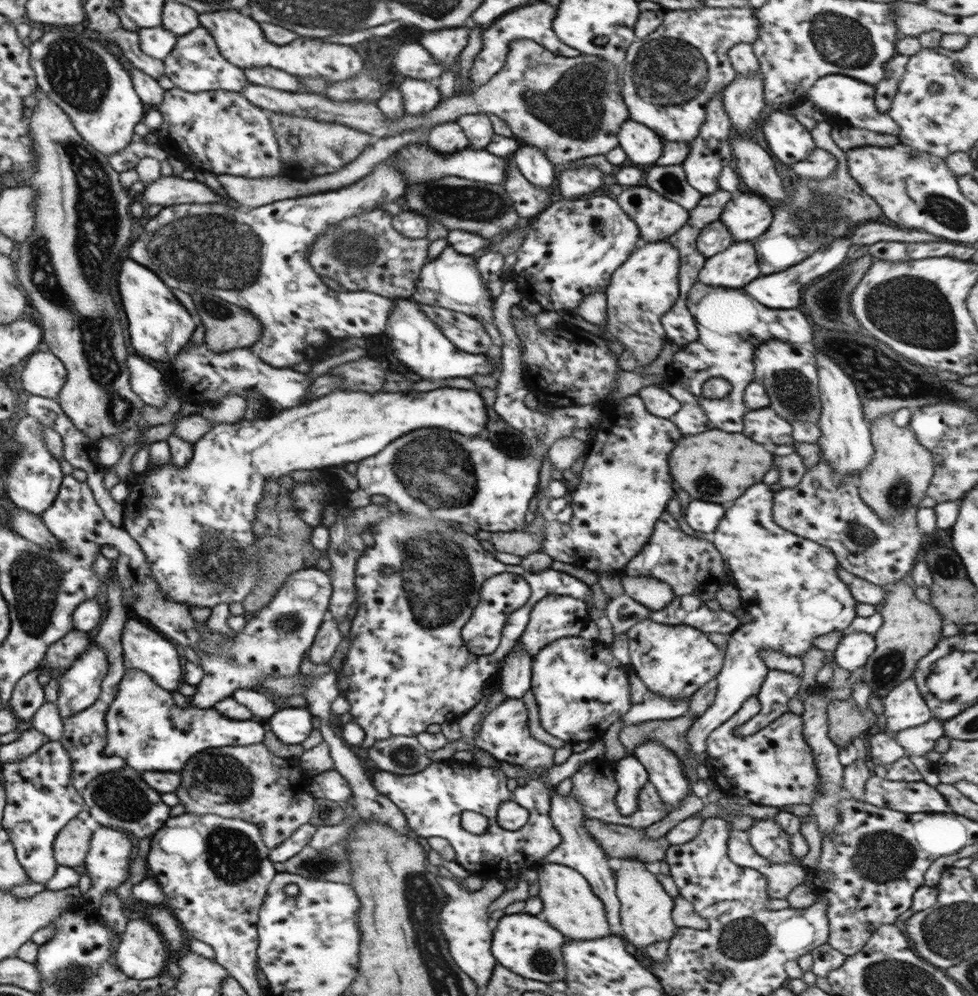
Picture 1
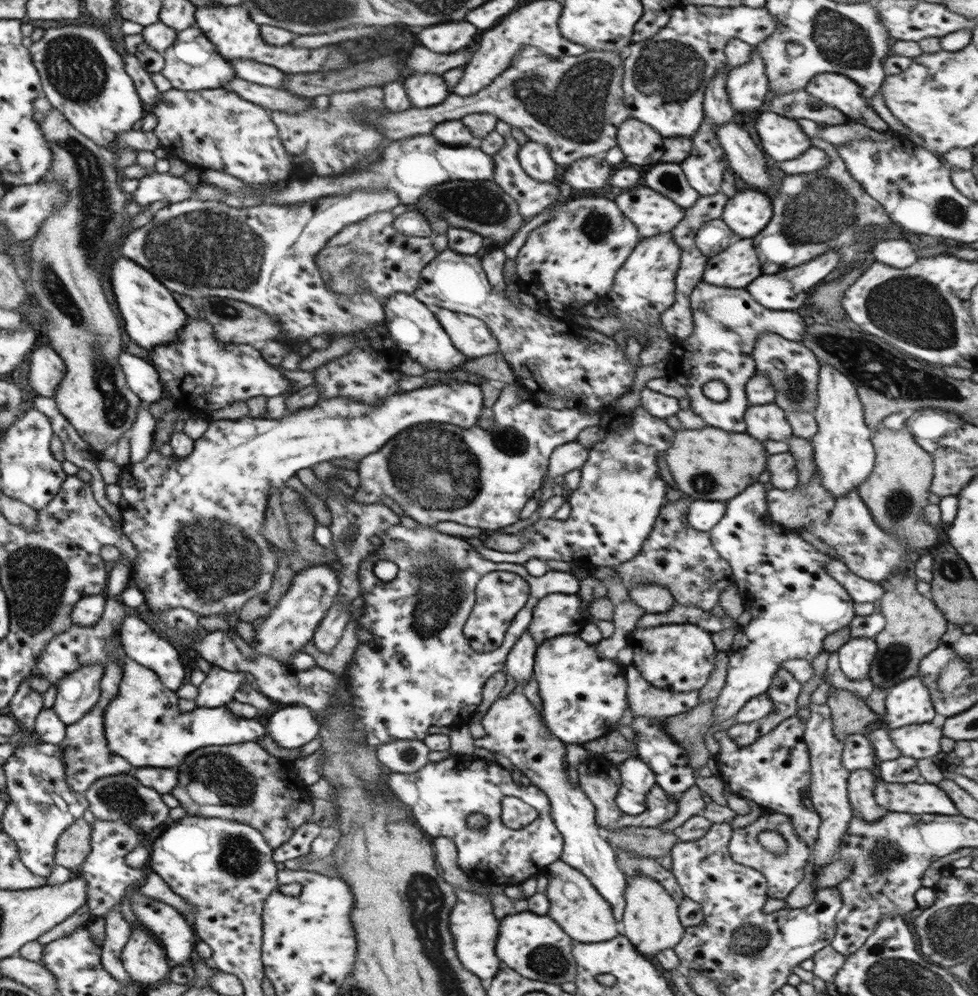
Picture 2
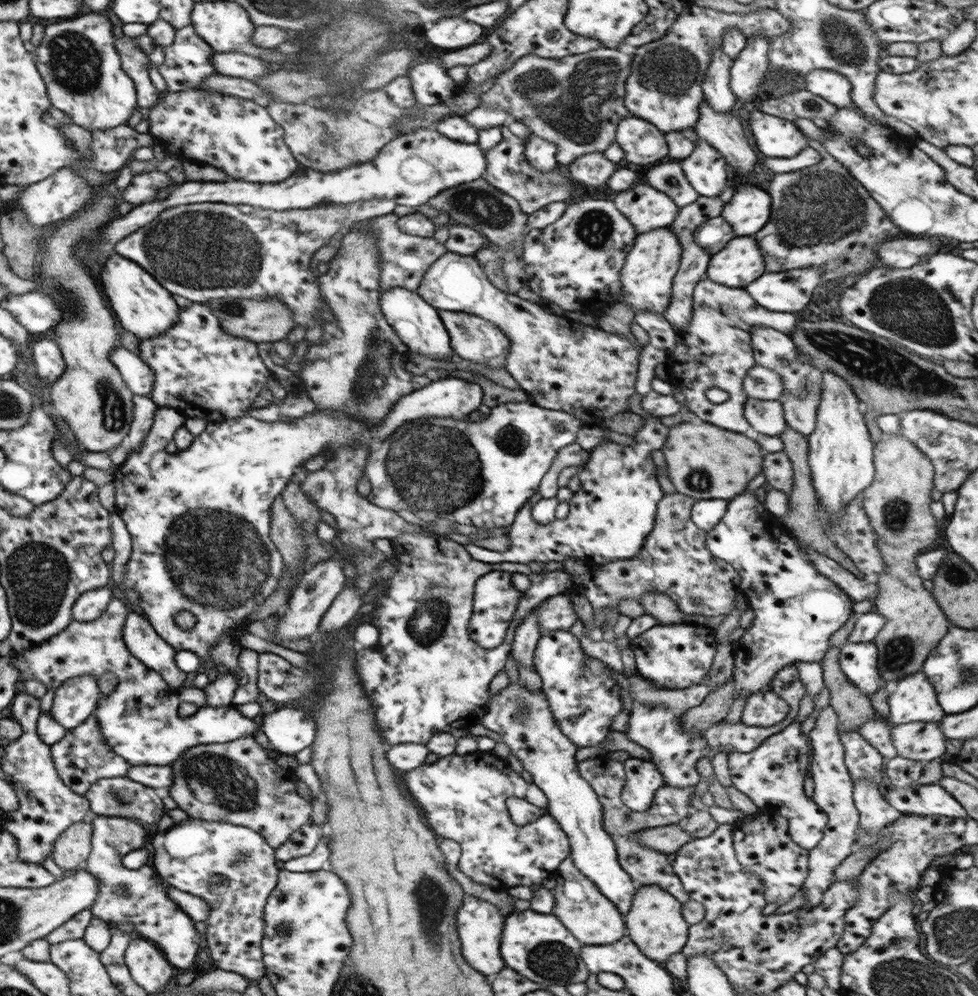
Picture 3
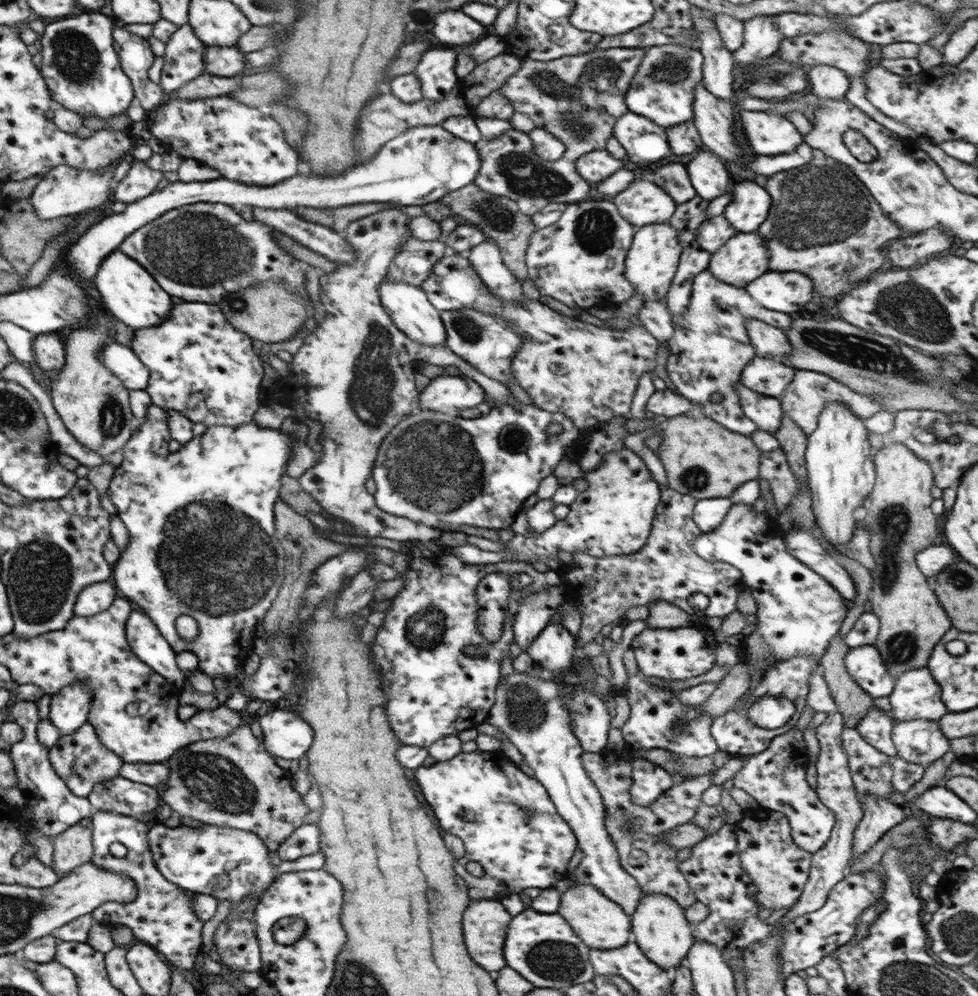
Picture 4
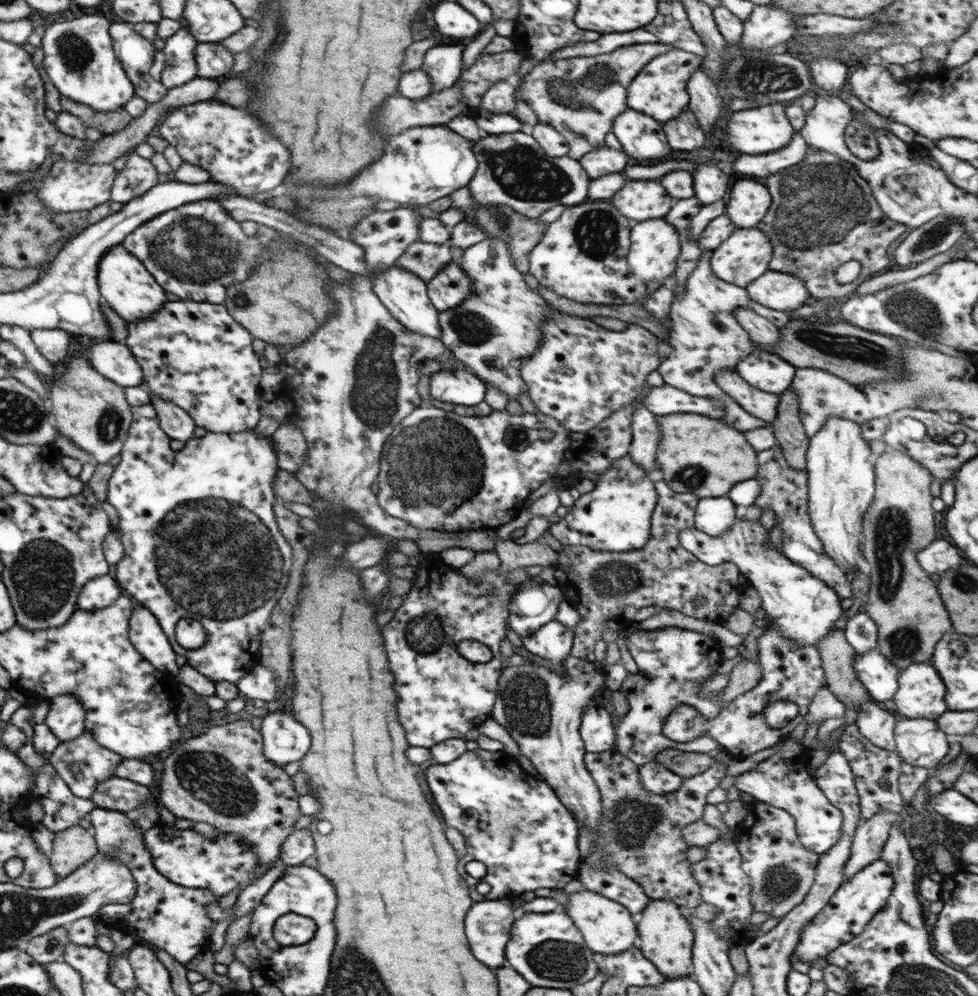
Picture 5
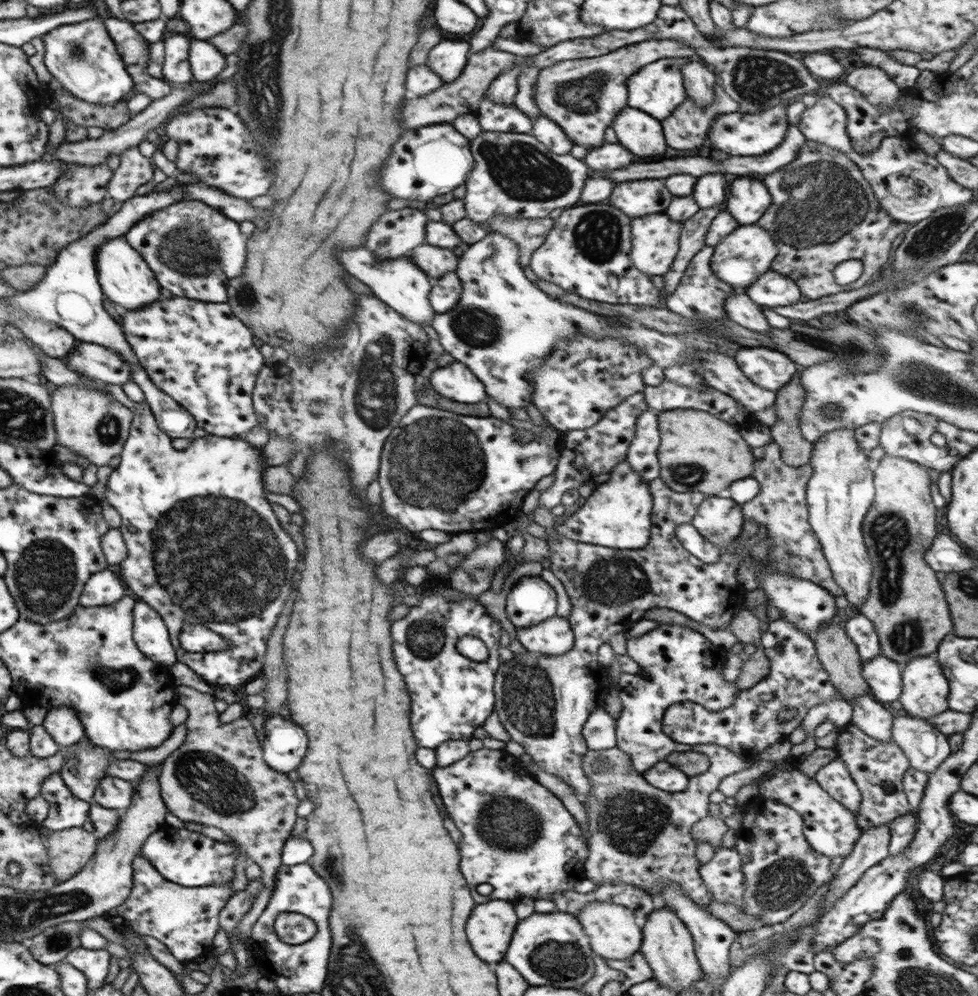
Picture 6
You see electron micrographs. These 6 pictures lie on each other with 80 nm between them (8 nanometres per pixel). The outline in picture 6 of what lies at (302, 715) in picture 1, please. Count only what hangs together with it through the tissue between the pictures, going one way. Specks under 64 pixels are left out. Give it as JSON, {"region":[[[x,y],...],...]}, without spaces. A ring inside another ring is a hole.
{"region":[[[273,716],[263,724],[262,758],[273,772],[287,775],[301,763],[307,738],[297,724],[281,717]]]}

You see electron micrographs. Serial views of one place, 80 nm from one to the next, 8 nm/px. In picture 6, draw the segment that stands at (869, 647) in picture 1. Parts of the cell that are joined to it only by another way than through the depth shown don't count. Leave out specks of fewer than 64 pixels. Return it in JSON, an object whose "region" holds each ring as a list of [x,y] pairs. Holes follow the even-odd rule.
{"region":[[[879,654],[863,661],[861,676],[868,684],[869,696],[887,705],[901,696],[901,666]]]}

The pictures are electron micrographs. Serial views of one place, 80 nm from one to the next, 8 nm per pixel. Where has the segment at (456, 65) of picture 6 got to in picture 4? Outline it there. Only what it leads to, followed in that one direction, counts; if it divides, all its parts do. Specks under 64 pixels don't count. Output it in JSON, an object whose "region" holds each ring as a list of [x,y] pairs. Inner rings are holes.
{"region":[[[444,47],[430,49],[421,55],[412,73],[419,79],[422,98],[439,100],[454,87],[458,79],[454,73],[458,50],[455,47]]]}

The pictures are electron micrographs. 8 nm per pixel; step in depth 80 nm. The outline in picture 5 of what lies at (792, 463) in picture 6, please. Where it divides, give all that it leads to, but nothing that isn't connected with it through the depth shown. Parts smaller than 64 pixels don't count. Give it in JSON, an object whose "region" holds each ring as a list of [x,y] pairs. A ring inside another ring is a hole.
{"region":[[[790,387],[778,396],[776,419],[769,428],[786,463],[795,470],[804,470],[808,438],[798,417],[797,399]]]}

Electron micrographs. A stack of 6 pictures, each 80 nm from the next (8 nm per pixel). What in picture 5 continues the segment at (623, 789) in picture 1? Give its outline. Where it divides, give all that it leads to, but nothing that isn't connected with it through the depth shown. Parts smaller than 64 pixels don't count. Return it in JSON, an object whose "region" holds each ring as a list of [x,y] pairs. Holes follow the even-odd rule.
{"region":[[[651,761],[637,770],[640,785],[648,794],[663,794],[677,790],[683,778],[677,777],[659,763]]]}

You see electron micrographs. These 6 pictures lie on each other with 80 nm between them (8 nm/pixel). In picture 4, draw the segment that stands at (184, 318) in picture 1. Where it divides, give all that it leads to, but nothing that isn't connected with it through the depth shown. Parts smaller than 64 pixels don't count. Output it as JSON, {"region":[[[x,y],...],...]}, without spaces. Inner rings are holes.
{"region":[[[113,250],[103,259],[93,282],[93,291],[103,308],[114,320],[132,330],[161,324],[172,307],[171,298],[156,284],[156,280],[139,263],[119,250]]]}

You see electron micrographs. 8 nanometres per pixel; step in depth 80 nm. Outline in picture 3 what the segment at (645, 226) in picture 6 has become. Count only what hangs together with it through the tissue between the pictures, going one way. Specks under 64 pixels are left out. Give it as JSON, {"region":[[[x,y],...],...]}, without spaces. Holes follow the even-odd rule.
{"region":[[[661,228],[661,230],[651,230],[643,234],[636,234],[631,250],[625,256],[623,266],[619,273],[619,281],[621,281],[621,291],[623,294],[619,300],[632,310],[634,314],[638,312],[656,312],[662,313],[670,301],[671,286],[673,283],[674,274],[680,263],[681,247],[675,235],[671,233],[670,228]]]}

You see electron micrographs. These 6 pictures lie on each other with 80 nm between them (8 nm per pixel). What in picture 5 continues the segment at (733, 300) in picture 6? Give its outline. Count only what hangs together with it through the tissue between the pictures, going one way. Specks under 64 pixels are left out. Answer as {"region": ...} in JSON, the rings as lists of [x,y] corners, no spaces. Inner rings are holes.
{"region":[[[736,308],[734,317],[737,319],[739,326],[745,330],[748,337],[756,344],[774,344],[780,338],[780,331],[766,318],[757,316],[748,308]]]}

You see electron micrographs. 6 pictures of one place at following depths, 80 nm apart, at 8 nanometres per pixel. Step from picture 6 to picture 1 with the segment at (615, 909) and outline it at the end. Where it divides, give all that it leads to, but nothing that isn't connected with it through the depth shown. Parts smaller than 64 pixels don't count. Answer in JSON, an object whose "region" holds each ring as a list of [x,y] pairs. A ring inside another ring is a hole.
{"region":[[[547,862],[537,869],[537,897],[541,900],[542,909],[539,916],[558,930],[565,938],[586,941],[594,938],[603,938],[610,934],[604,915],[604,906],[601,900],[592,893],[589,883],[573,868],[562,864]]]}

